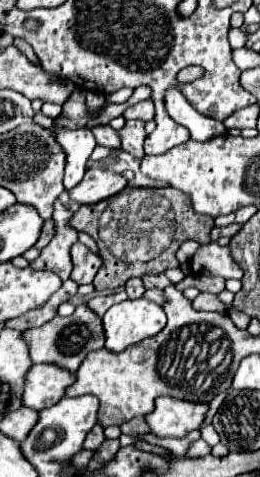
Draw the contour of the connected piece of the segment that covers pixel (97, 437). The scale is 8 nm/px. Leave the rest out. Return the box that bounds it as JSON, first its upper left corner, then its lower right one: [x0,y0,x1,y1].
[85,425,105,449]

